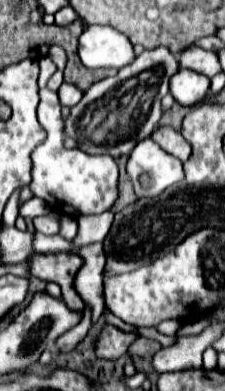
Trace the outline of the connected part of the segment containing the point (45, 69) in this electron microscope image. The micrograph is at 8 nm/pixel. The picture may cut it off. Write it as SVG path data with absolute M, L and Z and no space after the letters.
M48 56L39 60L39 66L40 73L38 77L38 86L47 87L47 81L49 81L49 77L51 77L51 75L57 71L57 67L53 65L53 61L51 61Z

